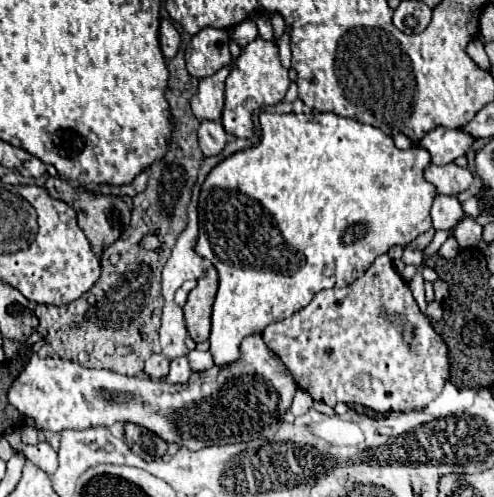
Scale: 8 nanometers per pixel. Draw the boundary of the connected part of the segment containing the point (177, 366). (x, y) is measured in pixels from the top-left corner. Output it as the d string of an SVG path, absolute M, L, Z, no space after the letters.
M183 356L183 358L171 360L171 370L169 370L169 374L167 374L165 378L161 378L161 380L163 380L163 382L169 382L169 384L183 384L183 382L189 380L191 374L193 374L193 370L191 370L187 358Z

